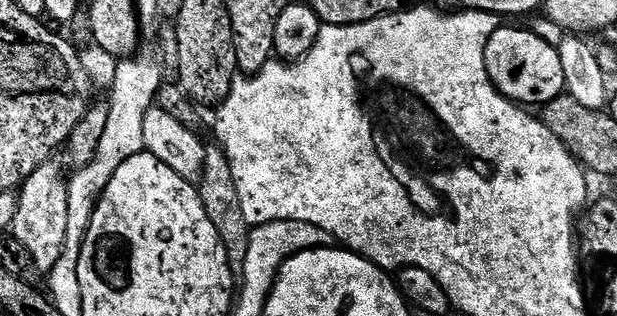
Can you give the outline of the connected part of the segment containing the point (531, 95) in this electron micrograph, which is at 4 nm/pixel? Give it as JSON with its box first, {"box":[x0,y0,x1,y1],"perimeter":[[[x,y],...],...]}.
{"box":[485,25,566,105],"perimeter":[[[508,25],[498,27],[497,32],[487,41],[485,60],[487,61],[487,73],[497,87],[497,91],[507,96],[512,103],[544,105],[558,99],[566,90],[563,66],[556,46],[553,43],[549,44],[545,39],[540,39],[533,31],[520,31],[519,28],[508,27]]]}

